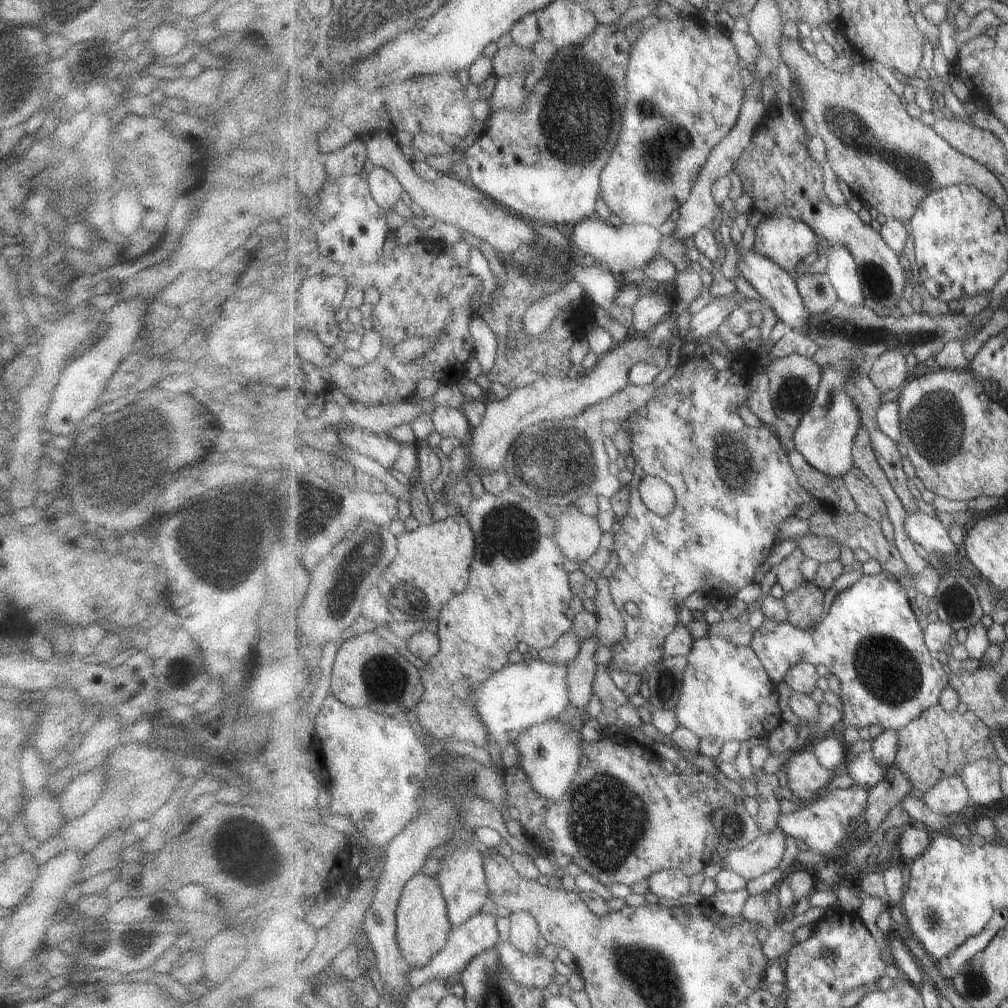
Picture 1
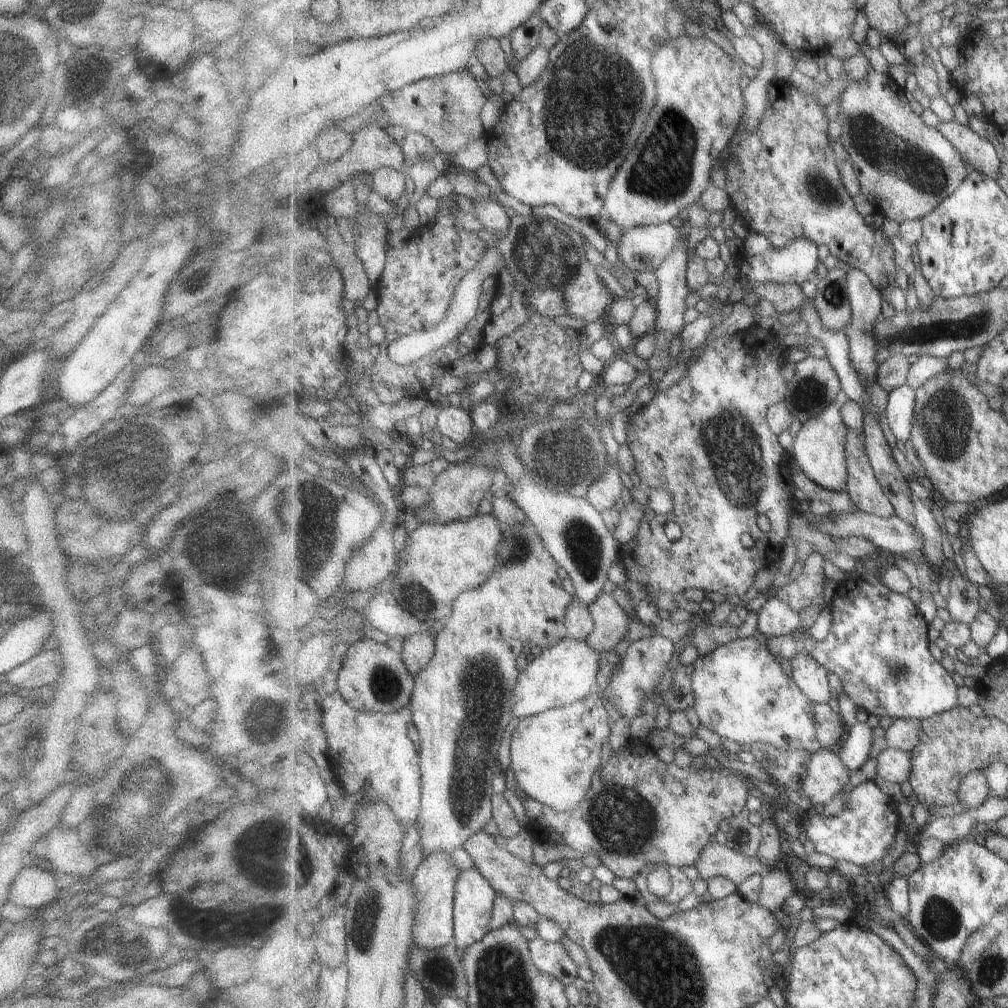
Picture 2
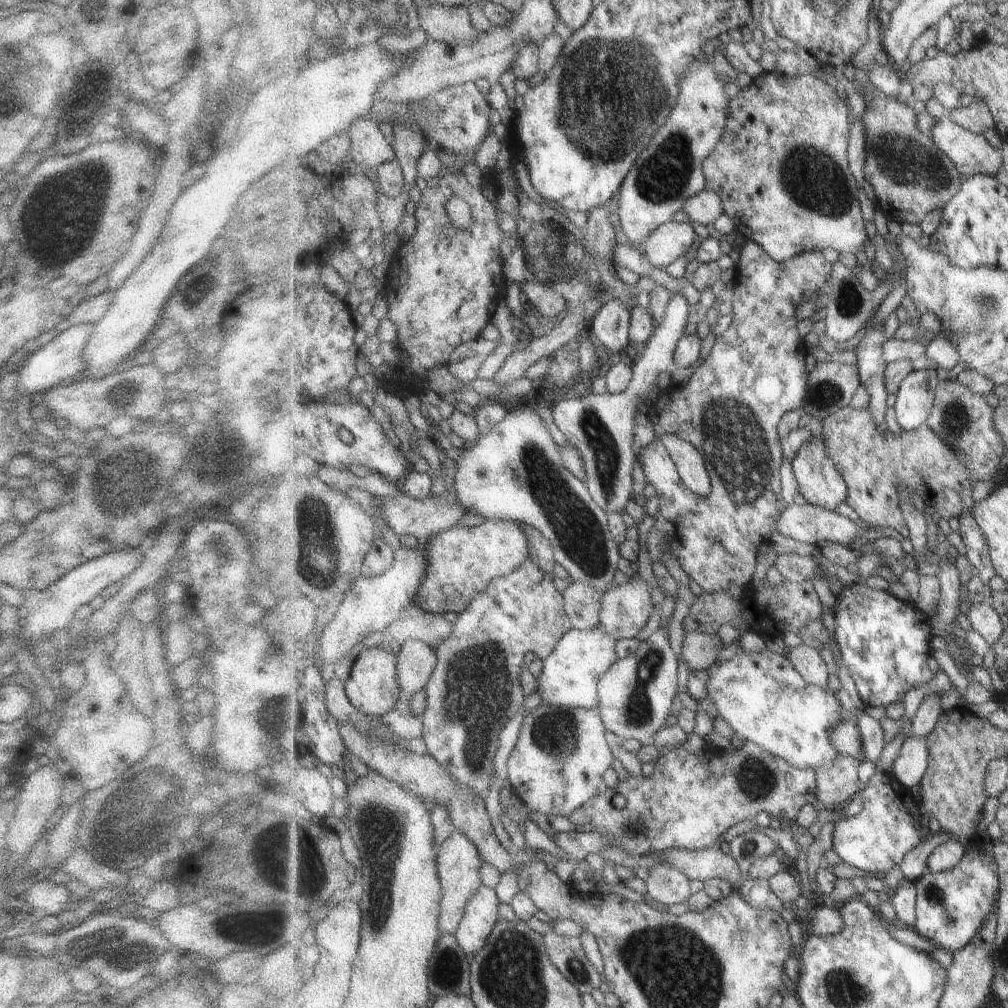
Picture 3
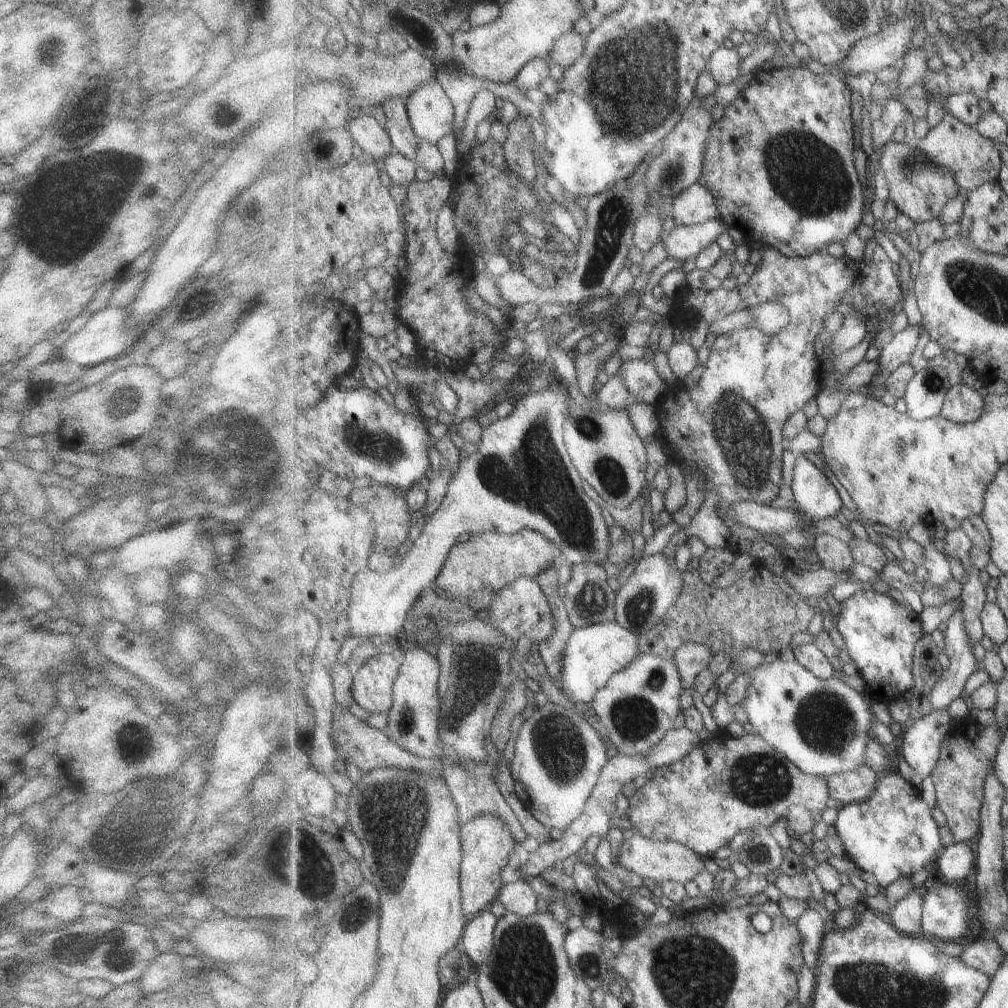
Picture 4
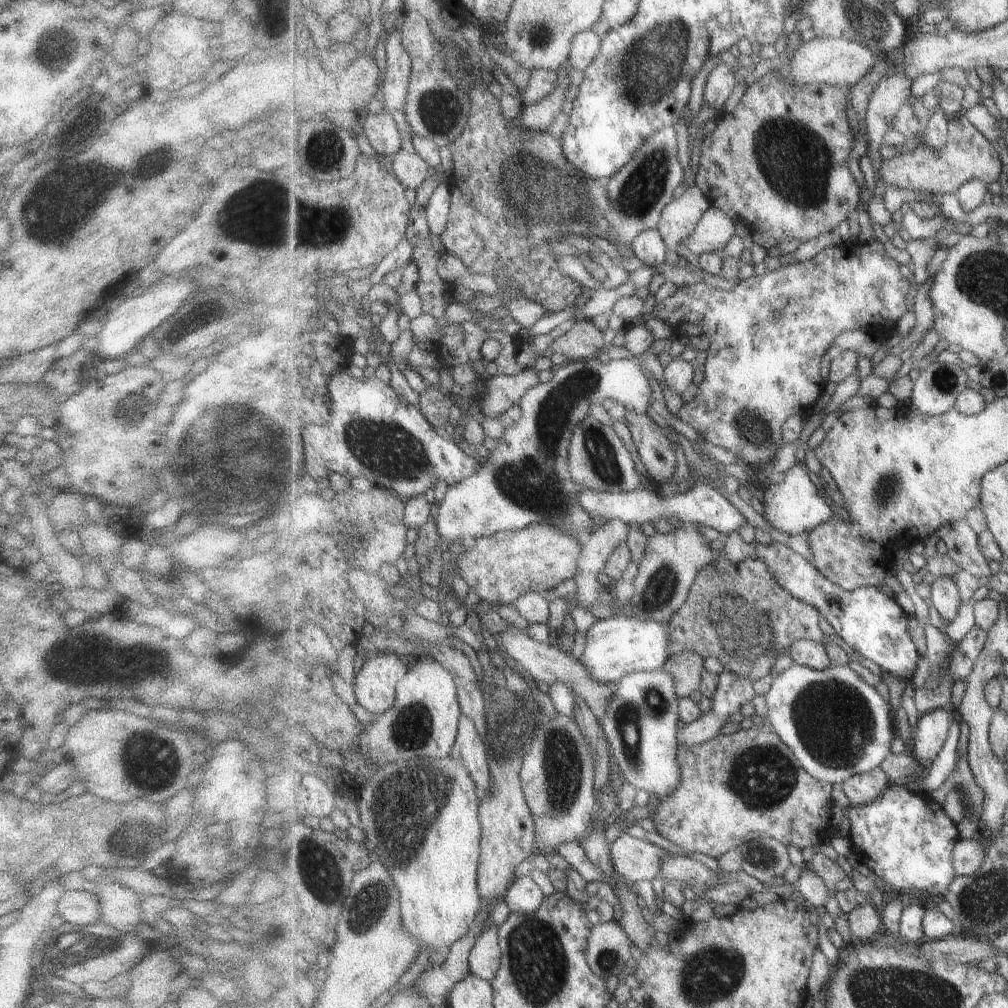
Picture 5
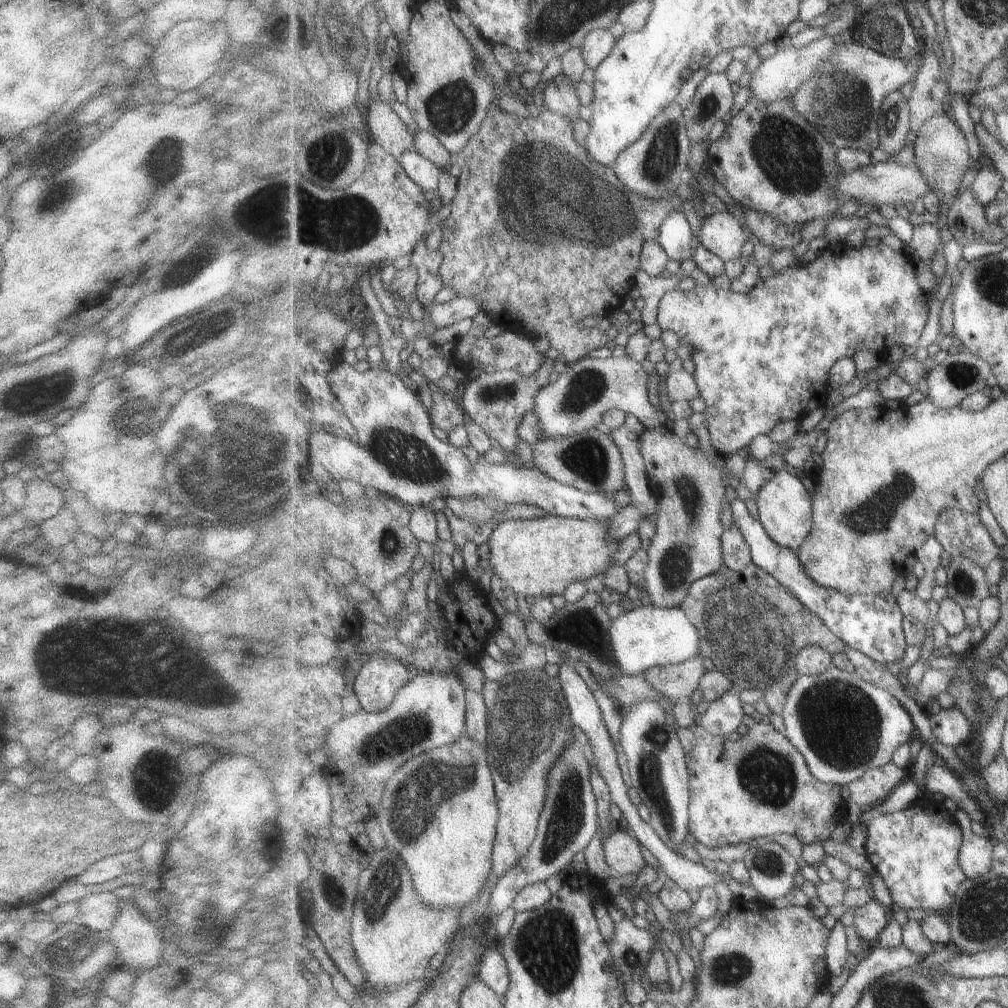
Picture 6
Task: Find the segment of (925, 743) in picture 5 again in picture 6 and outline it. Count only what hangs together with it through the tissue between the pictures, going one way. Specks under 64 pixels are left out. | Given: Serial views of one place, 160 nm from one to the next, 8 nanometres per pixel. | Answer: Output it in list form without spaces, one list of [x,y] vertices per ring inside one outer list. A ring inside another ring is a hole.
[[[954,706],[949,709],[942,709],[937,714],[928,715],[928,719],[931,726],[931,734],[938,744],[955,747],[969,742],[967,738],[971,736],[973,726],[971,726],[970,719],[958,707]]]

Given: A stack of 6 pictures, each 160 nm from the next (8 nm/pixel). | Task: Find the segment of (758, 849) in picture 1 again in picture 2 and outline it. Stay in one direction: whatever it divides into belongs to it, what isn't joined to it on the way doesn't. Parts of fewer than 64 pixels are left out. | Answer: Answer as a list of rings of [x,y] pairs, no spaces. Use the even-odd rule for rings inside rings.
[[[711,842],[701,851],[694,864],[700,878],[708,881],[713,877],[727,877],[738,886],[753,875],[764,875],[766,867],[758,857],[730,849],[727,844]]]

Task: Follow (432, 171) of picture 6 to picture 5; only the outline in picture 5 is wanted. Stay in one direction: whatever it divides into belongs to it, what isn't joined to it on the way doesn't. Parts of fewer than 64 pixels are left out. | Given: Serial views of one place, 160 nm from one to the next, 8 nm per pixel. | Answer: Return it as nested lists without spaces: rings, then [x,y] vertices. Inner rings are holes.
[[[406,147],[392,158],[392,173],[406,188],[417,189],[429,178],[429,164],[410,147]]]

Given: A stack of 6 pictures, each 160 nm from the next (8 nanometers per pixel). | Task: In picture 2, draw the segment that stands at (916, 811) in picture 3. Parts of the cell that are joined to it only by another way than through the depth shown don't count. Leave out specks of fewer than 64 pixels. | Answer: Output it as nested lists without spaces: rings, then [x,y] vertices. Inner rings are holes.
[[[872,780],[865,781],[851,790],[847,807],[843,808],[840,815],[823,818],[818,809],[812,809],[797,821],[801,830],[806,832],[807,838],[813,842],[817,852],[829,855],[835,861],[846,860],[859,866],[869,866],[875,862],[881,863],[883,856],[895,846],[895,838],[900,830],[901,816],[899,816],[899,806],[895,800],[891,796],[886,796],[885,792]]]

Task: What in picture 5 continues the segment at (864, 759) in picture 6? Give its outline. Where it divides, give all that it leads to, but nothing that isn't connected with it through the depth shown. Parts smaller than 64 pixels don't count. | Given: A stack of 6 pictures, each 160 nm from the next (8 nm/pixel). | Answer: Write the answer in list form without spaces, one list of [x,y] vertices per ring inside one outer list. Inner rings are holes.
[[[793,663],[773,678],[764,697],[771,728],[793,750],[805,772],[809,772],[816,780],[842,784],[851,776],[880,767],[881,762],[892,752],[893,738],[897,736],[891,704],[877,688],[869,686],[847,665],[817,671]]]

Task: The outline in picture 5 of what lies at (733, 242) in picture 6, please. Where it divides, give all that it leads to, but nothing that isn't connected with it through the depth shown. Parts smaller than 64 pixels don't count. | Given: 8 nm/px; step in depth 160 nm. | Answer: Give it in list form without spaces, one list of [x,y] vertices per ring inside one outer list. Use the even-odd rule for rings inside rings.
[[[710,207],[691,236],[685,240],[684,246],[691,254],[697,256],[716,251],[722,252],[729,244],[729,240],[735,236],[736,224],[733,224],[733,221],[733,218],[723,210]]]

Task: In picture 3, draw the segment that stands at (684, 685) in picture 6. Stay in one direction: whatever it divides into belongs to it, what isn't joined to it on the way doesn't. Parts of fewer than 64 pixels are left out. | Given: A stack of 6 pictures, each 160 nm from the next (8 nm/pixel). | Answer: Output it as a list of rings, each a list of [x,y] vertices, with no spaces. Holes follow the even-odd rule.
[[[691,631],[682,642],[681,658],[690,671],[708,671],[719,660],[721,648],[718,635]]]

